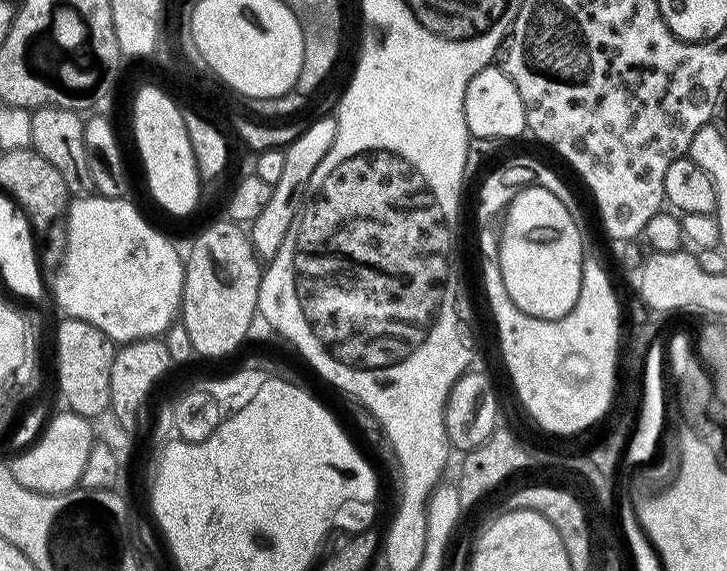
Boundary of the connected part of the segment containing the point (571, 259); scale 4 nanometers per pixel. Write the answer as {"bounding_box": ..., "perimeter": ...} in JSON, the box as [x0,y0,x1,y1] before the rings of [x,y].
{"bounding_box":[498,186,586,320],"perimeter":[[[524,186],[519,192],[520,201],[516,209],[505,214],[505,224],[501,223],[498,228],[500,269],[506,282],[506,294],[510,294],[510,298],[514,298],[514,306],[526,314],[540,316],[544,320],[557,320],[565,317],[577,302],[582,286],[582,262],[586,245],[569,210],[571,207],[556,197],[551,188]]]}

